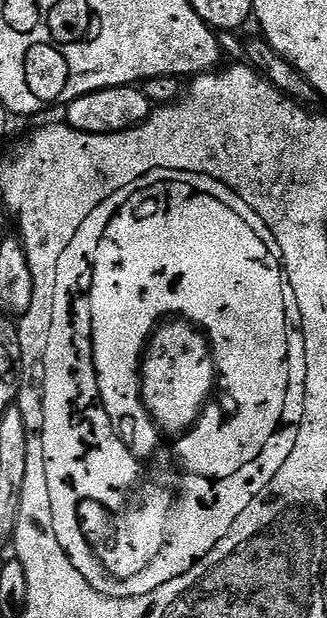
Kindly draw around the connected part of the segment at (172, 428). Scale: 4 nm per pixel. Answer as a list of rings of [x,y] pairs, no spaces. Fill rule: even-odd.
[[[178,318],[160,325],[145,347],[141,363],[141,400],[149,417],[161,424],[161,431],[173,436],[189,431],[214,387],[215,364],[207,337],[195,325]]]

